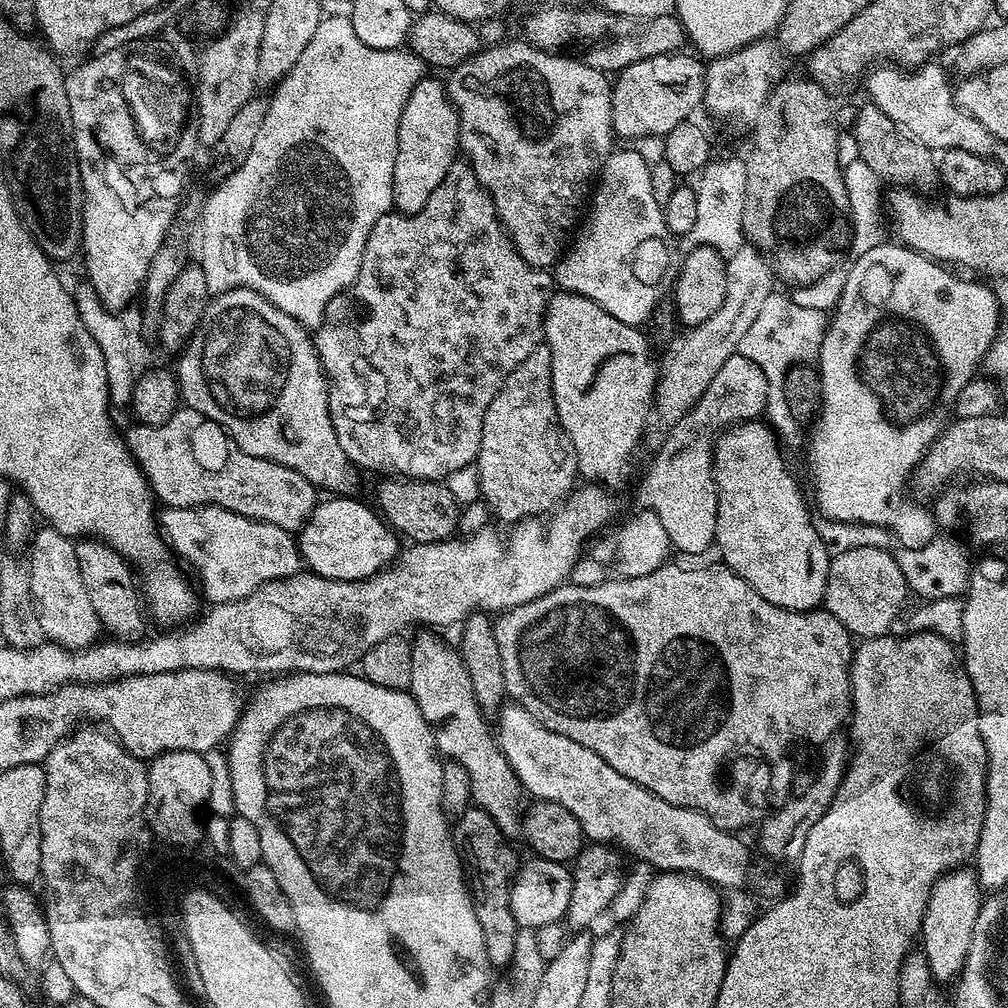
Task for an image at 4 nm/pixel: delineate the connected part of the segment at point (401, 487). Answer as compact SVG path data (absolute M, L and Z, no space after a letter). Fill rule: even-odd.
M384 478L381 481L376 488L374 504L393 532L401 537L409 536L412 544L433 544L451 540L457 535L462 508L456 503L447 483L407 478Z

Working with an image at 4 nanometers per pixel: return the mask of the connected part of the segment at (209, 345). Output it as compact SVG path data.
M231 288L213 295L209 299L204 316L200 319L199 327L189 338L183 351L179 353L178 359L180 361L177 362L176 368L174 367L174 375L179 384L181 401L187 407L198 410L198 414L220 424L225 432L232 437L234 443L242 450L246 450L246 454L254 454L254 458L266 458L270 462L278 462L290 470L298 470L298 474L302 474L302 478L306 478L306 482L313 484L317 490L324 491L325 488L328 491L325 493L338 496L352 496L355 493L356 483L359 482L361 473L356 465L350 462L350 458L346 458L342 446L338 443L338 434L334 434L334 426L328 409L328 378L324 375L323 366L320 365L320 359L309 329L303 328L294 318L290 318L290 314L278 310L278 306L274 306L274 302L270 302L262 294L249 288Z

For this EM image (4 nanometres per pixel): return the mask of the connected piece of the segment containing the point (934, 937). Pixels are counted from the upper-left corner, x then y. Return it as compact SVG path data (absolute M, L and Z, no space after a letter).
M971 867L953 868L934 882L930 898L926 902L918 936L919 939L924 939L922 953L929 963L930 974L937 985L944 986L947 980L948 983L955 981L966 954L970 954L970 942L974 938L974 922L978 922L981 903L980 878Z

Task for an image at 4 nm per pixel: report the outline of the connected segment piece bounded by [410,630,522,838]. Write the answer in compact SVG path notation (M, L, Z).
M424 630L412 645L412 673L410 689L422 718L432 728L436 750L441 757L462 766L470 778L472 804L494 818L494 822L504 832L505 837L519 833L522 828L522 787L515 771L504 757L497 744L497 737L490 731L489 721L474 698L474 686L470 686L470 674L462 662L459 651L444 640L439 640L431 631Z

